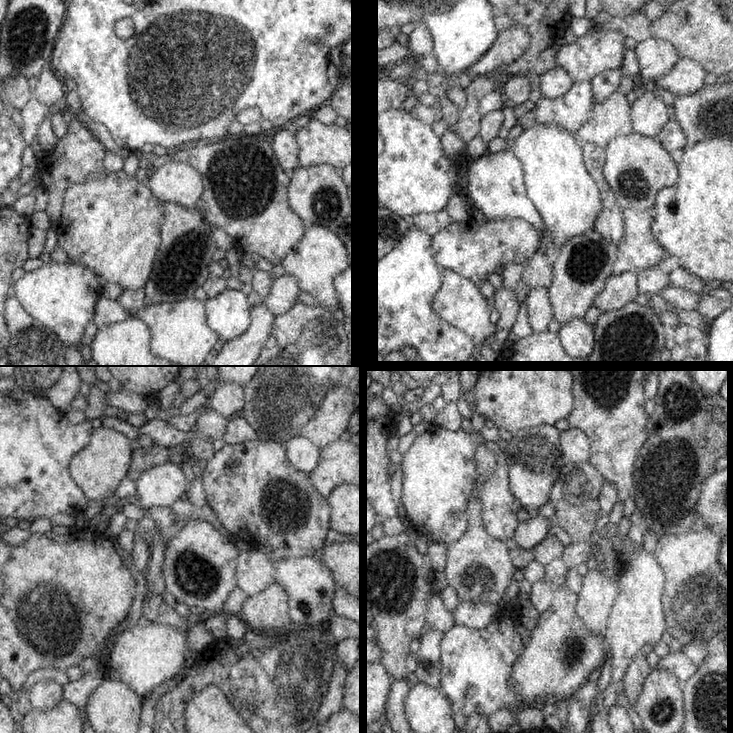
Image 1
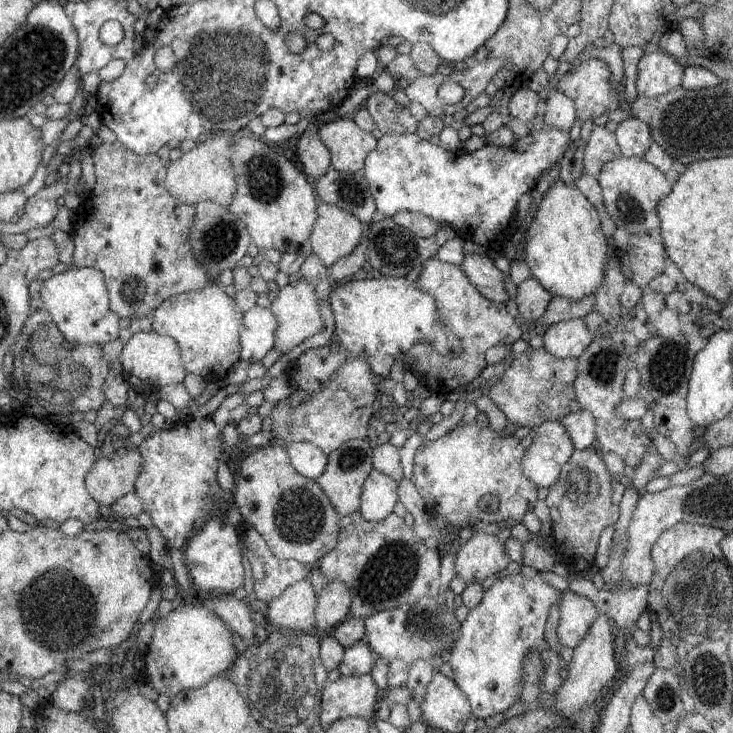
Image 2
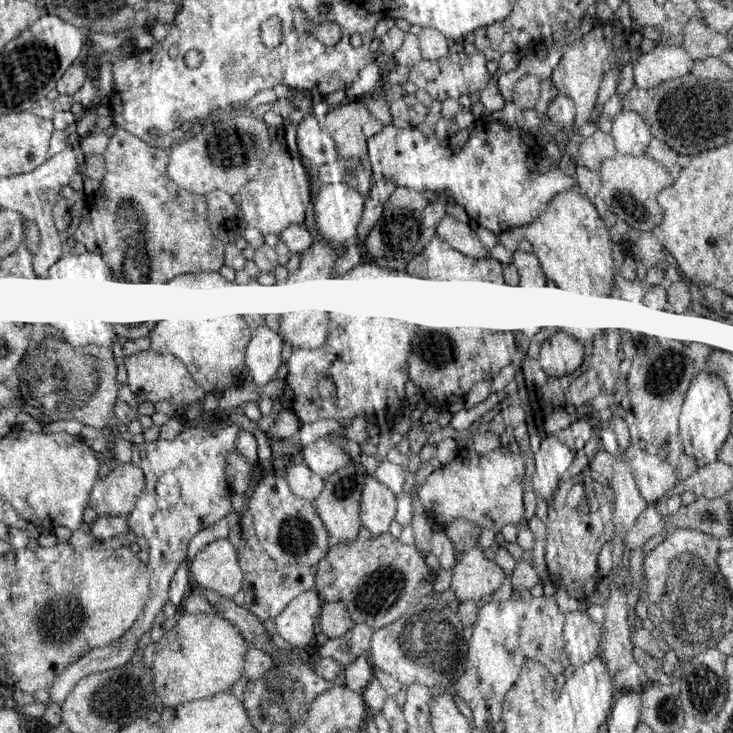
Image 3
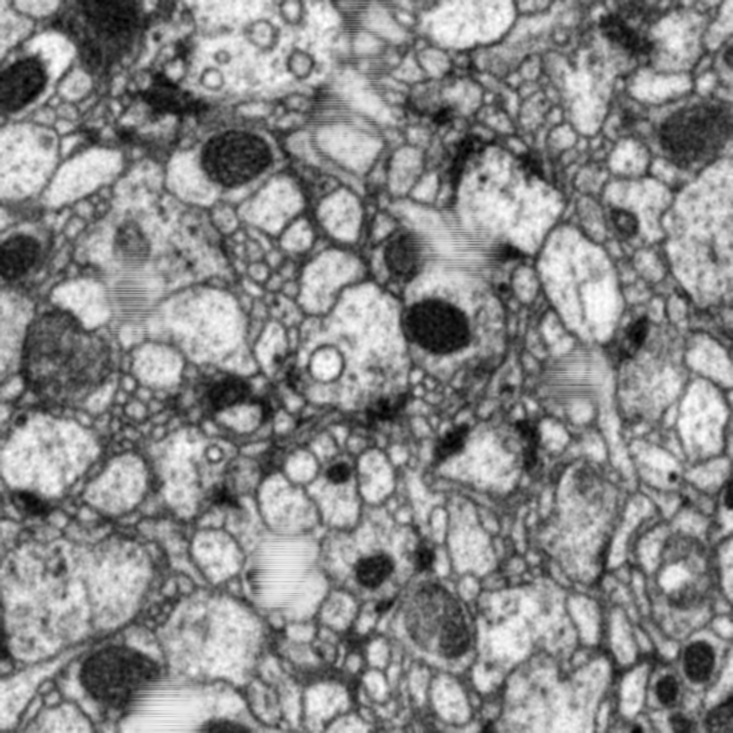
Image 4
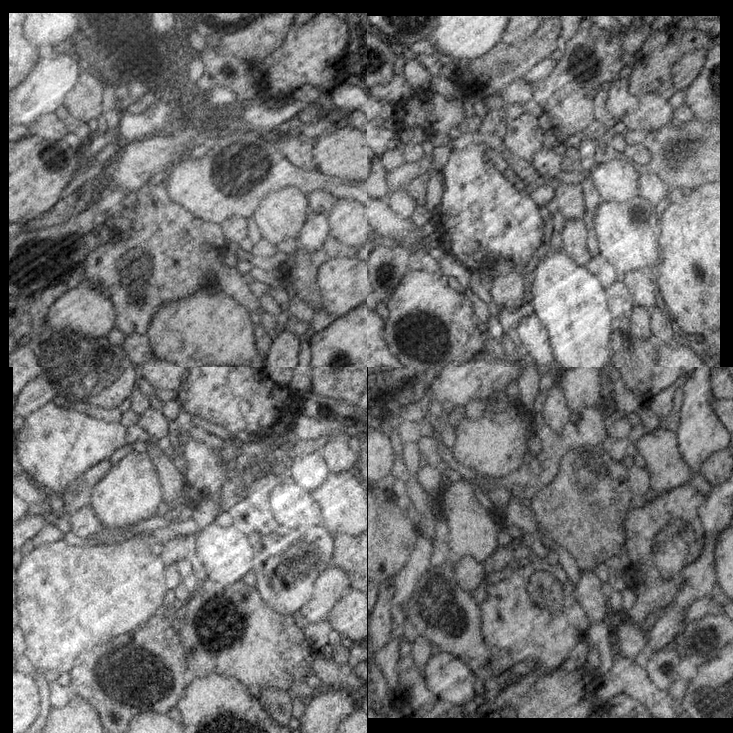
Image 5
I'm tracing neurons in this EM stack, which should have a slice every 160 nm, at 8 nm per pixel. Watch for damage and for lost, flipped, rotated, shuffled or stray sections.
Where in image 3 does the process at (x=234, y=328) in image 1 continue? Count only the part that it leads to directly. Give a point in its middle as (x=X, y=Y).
(x=265, y=355)

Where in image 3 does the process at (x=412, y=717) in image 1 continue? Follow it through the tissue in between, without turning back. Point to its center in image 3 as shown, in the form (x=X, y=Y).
(x=452, y=729)

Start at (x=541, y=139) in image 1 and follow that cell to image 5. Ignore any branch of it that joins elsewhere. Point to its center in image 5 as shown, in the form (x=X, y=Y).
(x=570, y=300)

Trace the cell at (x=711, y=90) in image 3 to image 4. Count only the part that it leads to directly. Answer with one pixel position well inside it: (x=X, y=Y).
(x=692, y=131)

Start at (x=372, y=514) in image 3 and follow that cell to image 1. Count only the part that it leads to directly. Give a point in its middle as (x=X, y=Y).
(x=352, y=510)

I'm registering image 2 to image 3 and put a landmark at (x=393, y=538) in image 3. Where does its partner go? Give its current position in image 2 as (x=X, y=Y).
(x=394, y=517)

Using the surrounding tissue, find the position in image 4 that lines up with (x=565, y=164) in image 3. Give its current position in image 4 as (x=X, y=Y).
(x=564, y=181)

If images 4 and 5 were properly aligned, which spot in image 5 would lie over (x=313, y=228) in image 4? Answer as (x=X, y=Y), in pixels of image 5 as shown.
(x=321, y=240)

